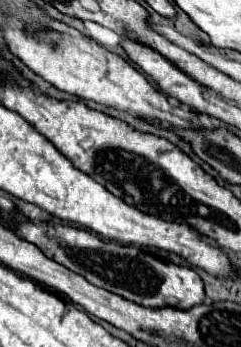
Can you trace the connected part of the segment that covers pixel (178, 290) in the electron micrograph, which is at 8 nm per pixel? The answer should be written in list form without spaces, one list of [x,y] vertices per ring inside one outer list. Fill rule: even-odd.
[[[27,222],[27,224],[19,224],[17,230],[21,238],[27,238],[27,242],[35,244],[45,256],[61,262],[63,266],[67,266],[69,270],[77,274],[83,274],[83,278],[87,278],[91,284],[105,288],[113,294],[119,294],[141,306],[153,306],[153,308],[177,306],[181,310],[189,310],[197,304],[203,304],[205,300],[203,282],[195,270],[187,266],[177,266],[173,262],[165,262],[135,246],[107,242],[87,230],[61,226],[61,224],[39,226],[39,224]]]

